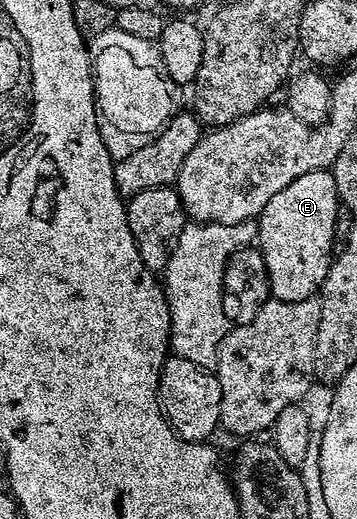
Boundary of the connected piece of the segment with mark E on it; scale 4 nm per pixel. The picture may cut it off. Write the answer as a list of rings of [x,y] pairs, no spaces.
[[[315,169],[306,175],[298,175],[290,187],[282,187],[258,218],[258,248],[266,263],[268,288],[271,296],[278,301],[301,301],[315,297],[320,292],[320,284],[326,279],[328,266],[333,264],[334,219],[336,218],[336,180],[331,169]]]

